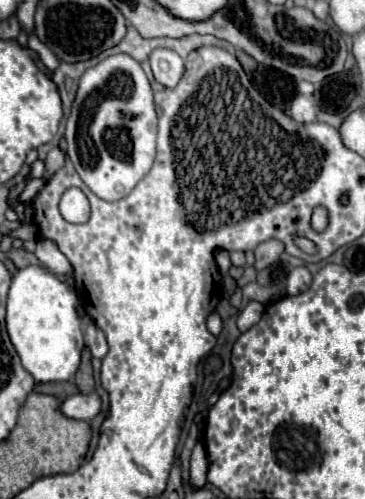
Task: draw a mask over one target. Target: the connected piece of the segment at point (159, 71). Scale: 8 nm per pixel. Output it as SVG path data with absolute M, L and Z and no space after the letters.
M154 50L150 54L150 66L154 78L168 88L174 88L184 76L184 60L174 50Z

